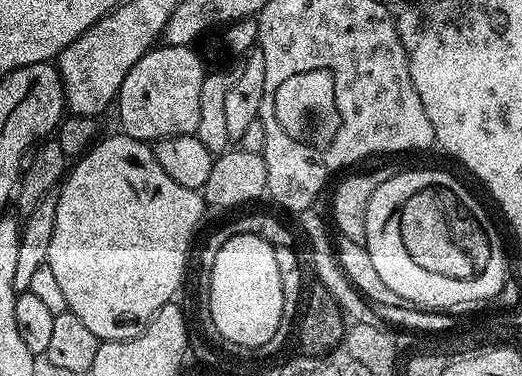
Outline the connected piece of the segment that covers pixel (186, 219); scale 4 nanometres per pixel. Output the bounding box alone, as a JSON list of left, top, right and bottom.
[46,134,206,341]

